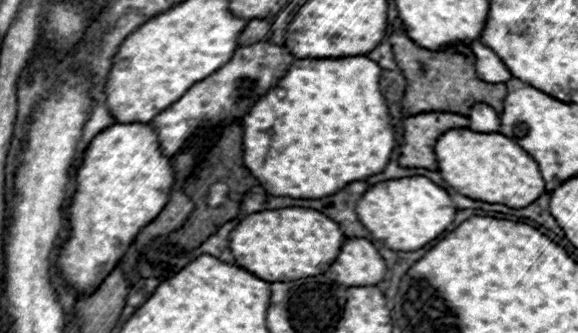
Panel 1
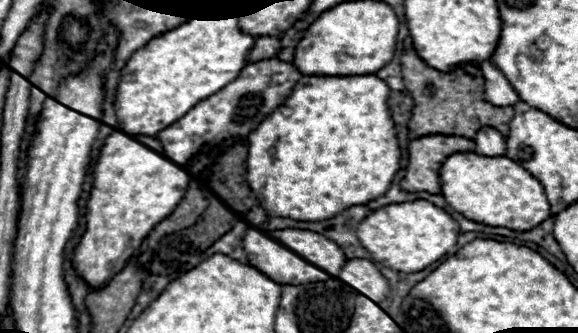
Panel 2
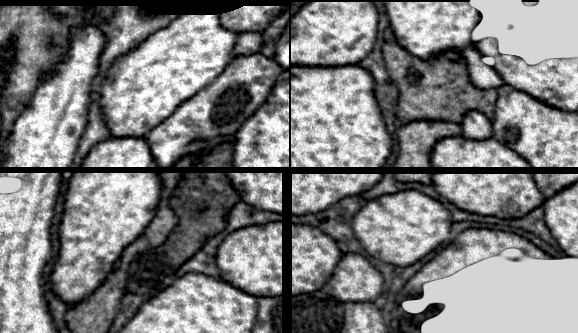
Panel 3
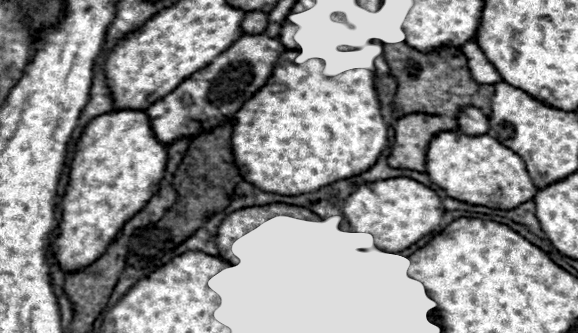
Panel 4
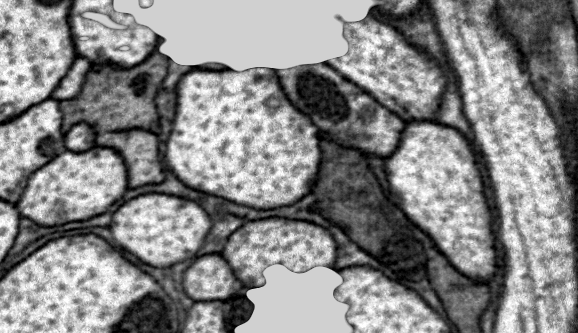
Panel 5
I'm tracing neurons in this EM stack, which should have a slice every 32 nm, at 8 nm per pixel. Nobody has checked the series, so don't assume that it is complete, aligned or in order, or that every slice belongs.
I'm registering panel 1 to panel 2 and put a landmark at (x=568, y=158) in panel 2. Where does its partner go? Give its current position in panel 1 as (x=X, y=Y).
(x=563, y=134)

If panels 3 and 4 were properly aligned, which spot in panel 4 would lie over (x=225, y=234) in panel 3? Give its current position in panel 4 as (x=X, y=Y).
(x=226, y=213)

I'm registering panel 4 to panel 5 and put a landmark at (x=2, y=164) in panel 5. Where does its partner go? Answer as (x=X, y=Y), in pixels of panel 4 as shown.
(x=551, y=148)

